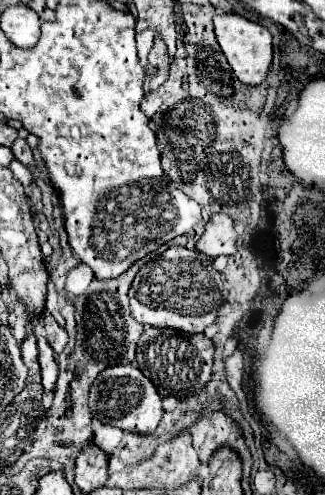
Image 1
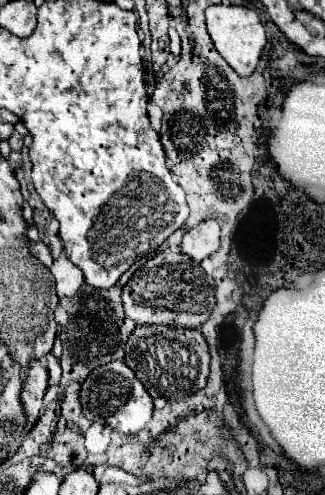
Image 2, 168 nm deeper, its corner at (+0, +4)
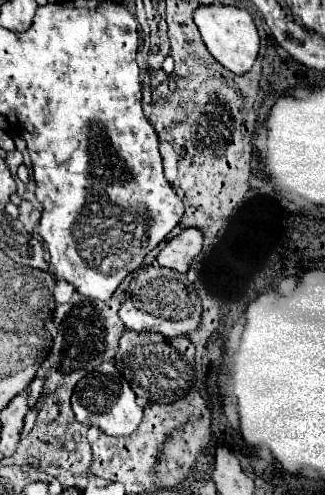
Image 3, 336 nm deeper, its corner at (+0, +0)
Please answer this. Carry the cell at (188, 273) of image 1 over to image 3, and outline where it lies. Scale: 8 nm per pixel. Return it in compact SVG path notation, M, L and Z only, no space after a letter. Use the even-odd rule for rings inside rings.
M158 265L142 267L132 277L124 295L126 299L120 305L118 315L122 323L132 331L138 331L138 333L156 331L164 337L180 337L194 331L200 323L202 305L194 285L186 279L186 275L180 275L172 269L164 269Z

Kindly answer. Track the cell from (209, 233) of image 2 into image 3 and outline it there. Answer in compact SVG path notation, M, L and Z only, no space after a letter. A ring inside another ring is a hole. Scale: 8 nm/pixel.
M182 229L180 235L170 239L158 253L158 265L186 273L190 261L202 251L202 233L198 229Z

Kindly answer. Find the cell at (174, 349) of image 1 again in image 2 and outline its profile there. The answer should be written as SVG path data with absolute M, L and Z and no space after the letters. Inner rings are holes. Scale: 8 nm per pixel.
M136 325L132 335L128 337L124 361L144 383L144 387L154 399L188 397L206 385L210 373L210 353L204 335L198 329L184 329L184 327Z

